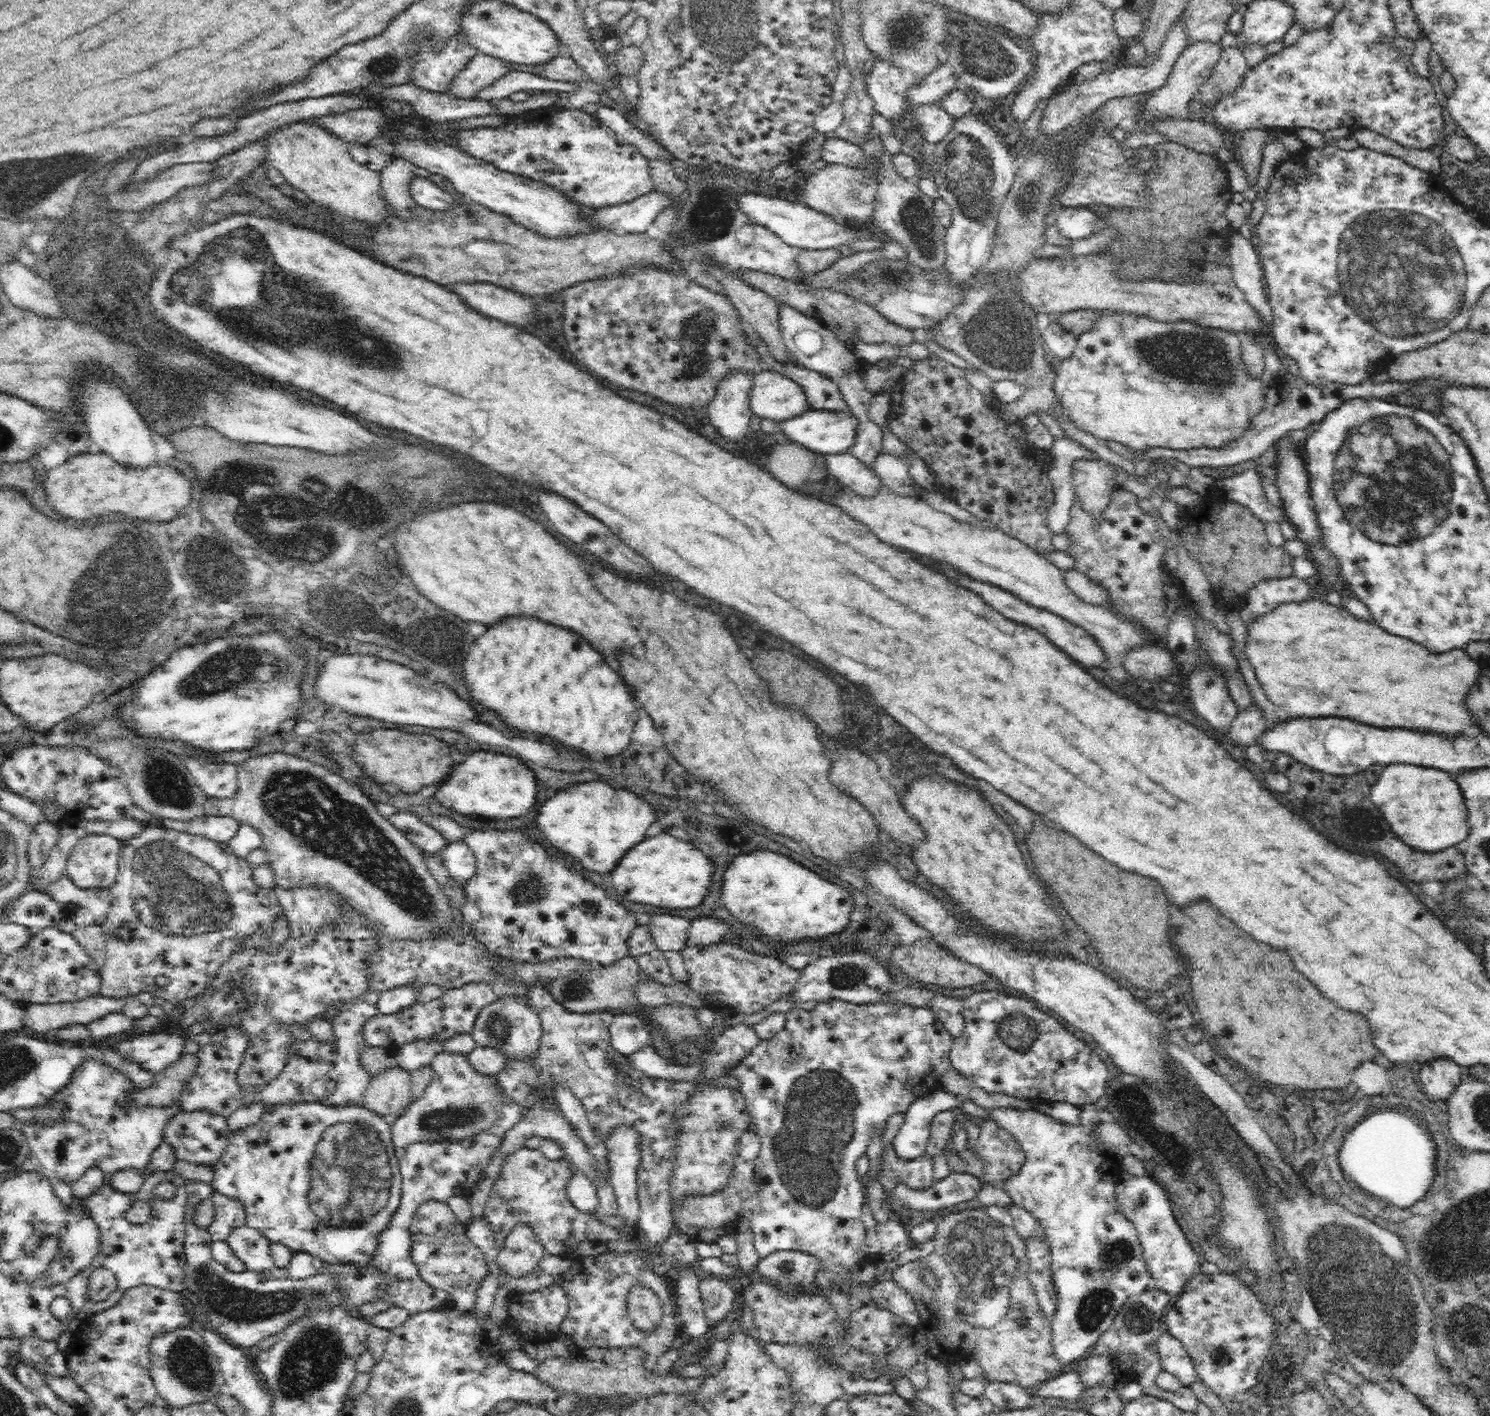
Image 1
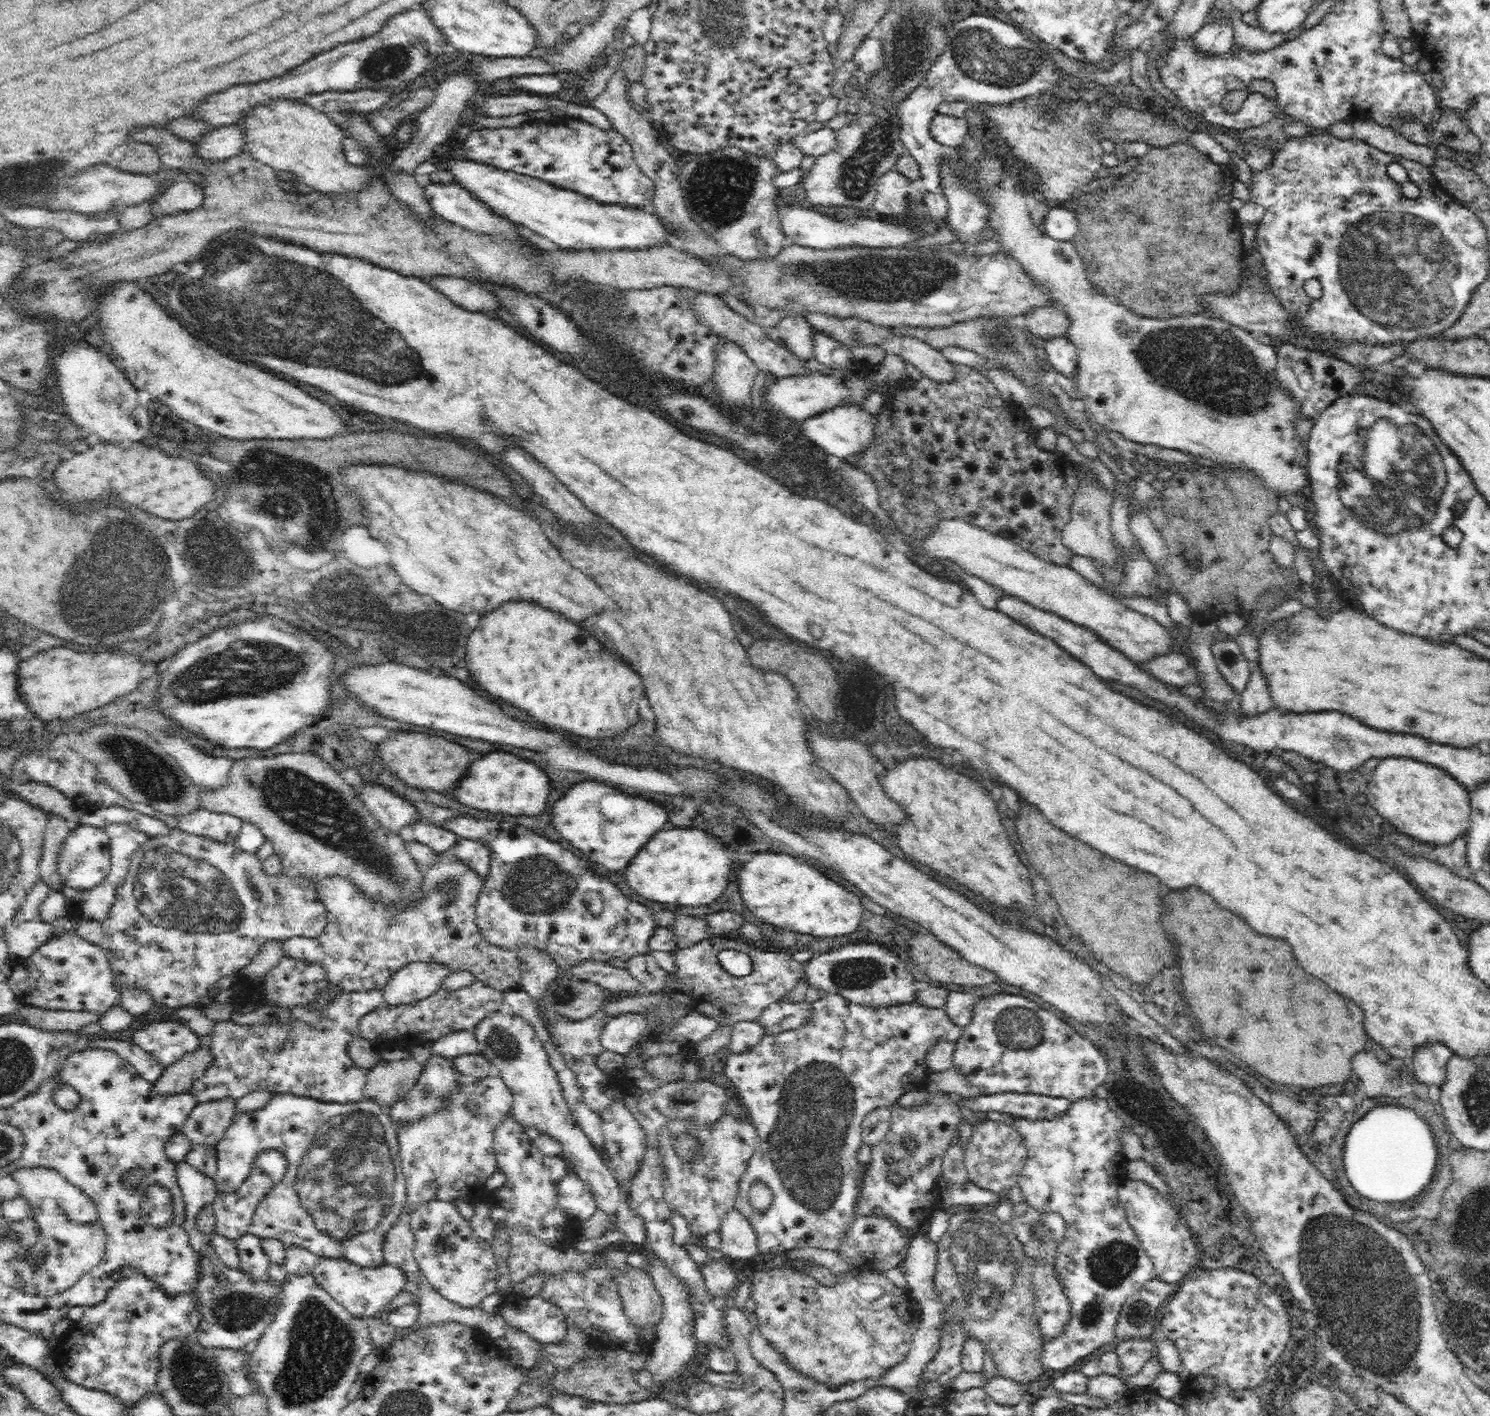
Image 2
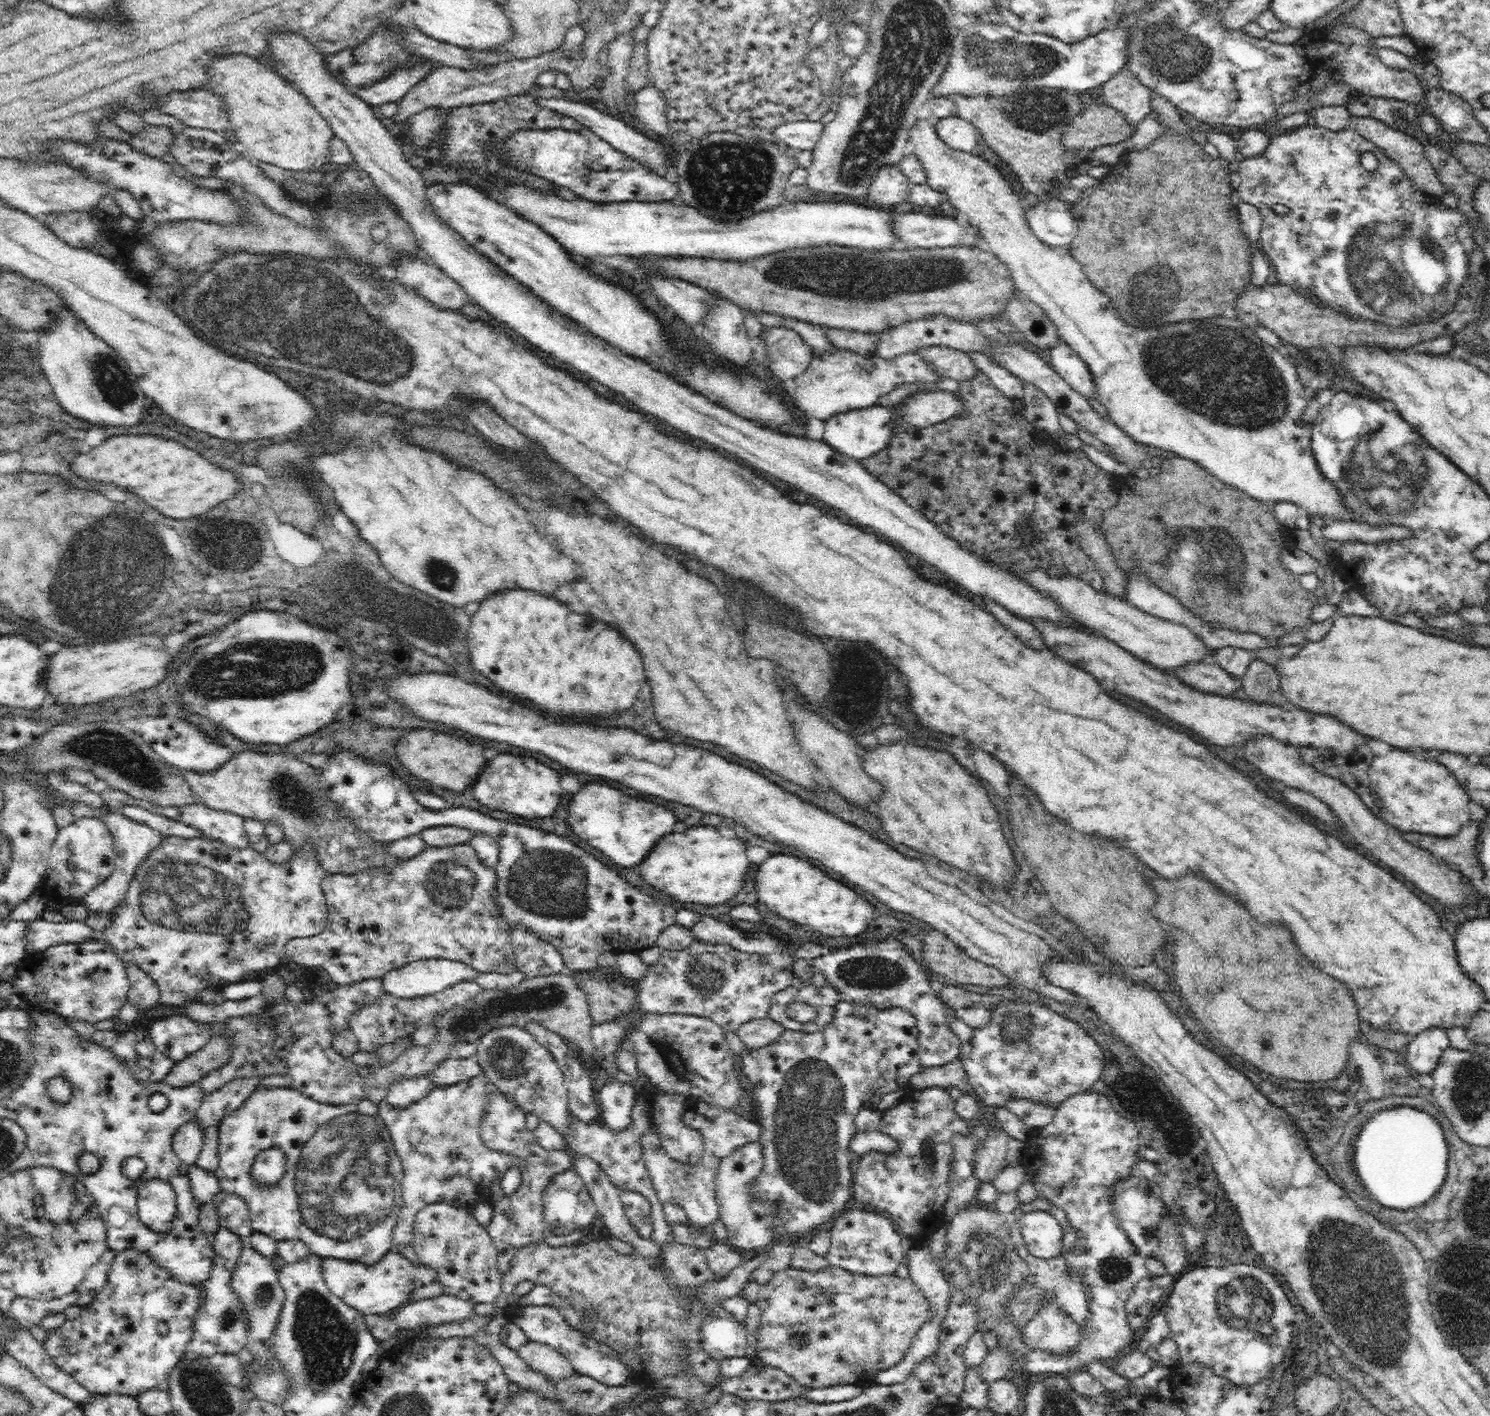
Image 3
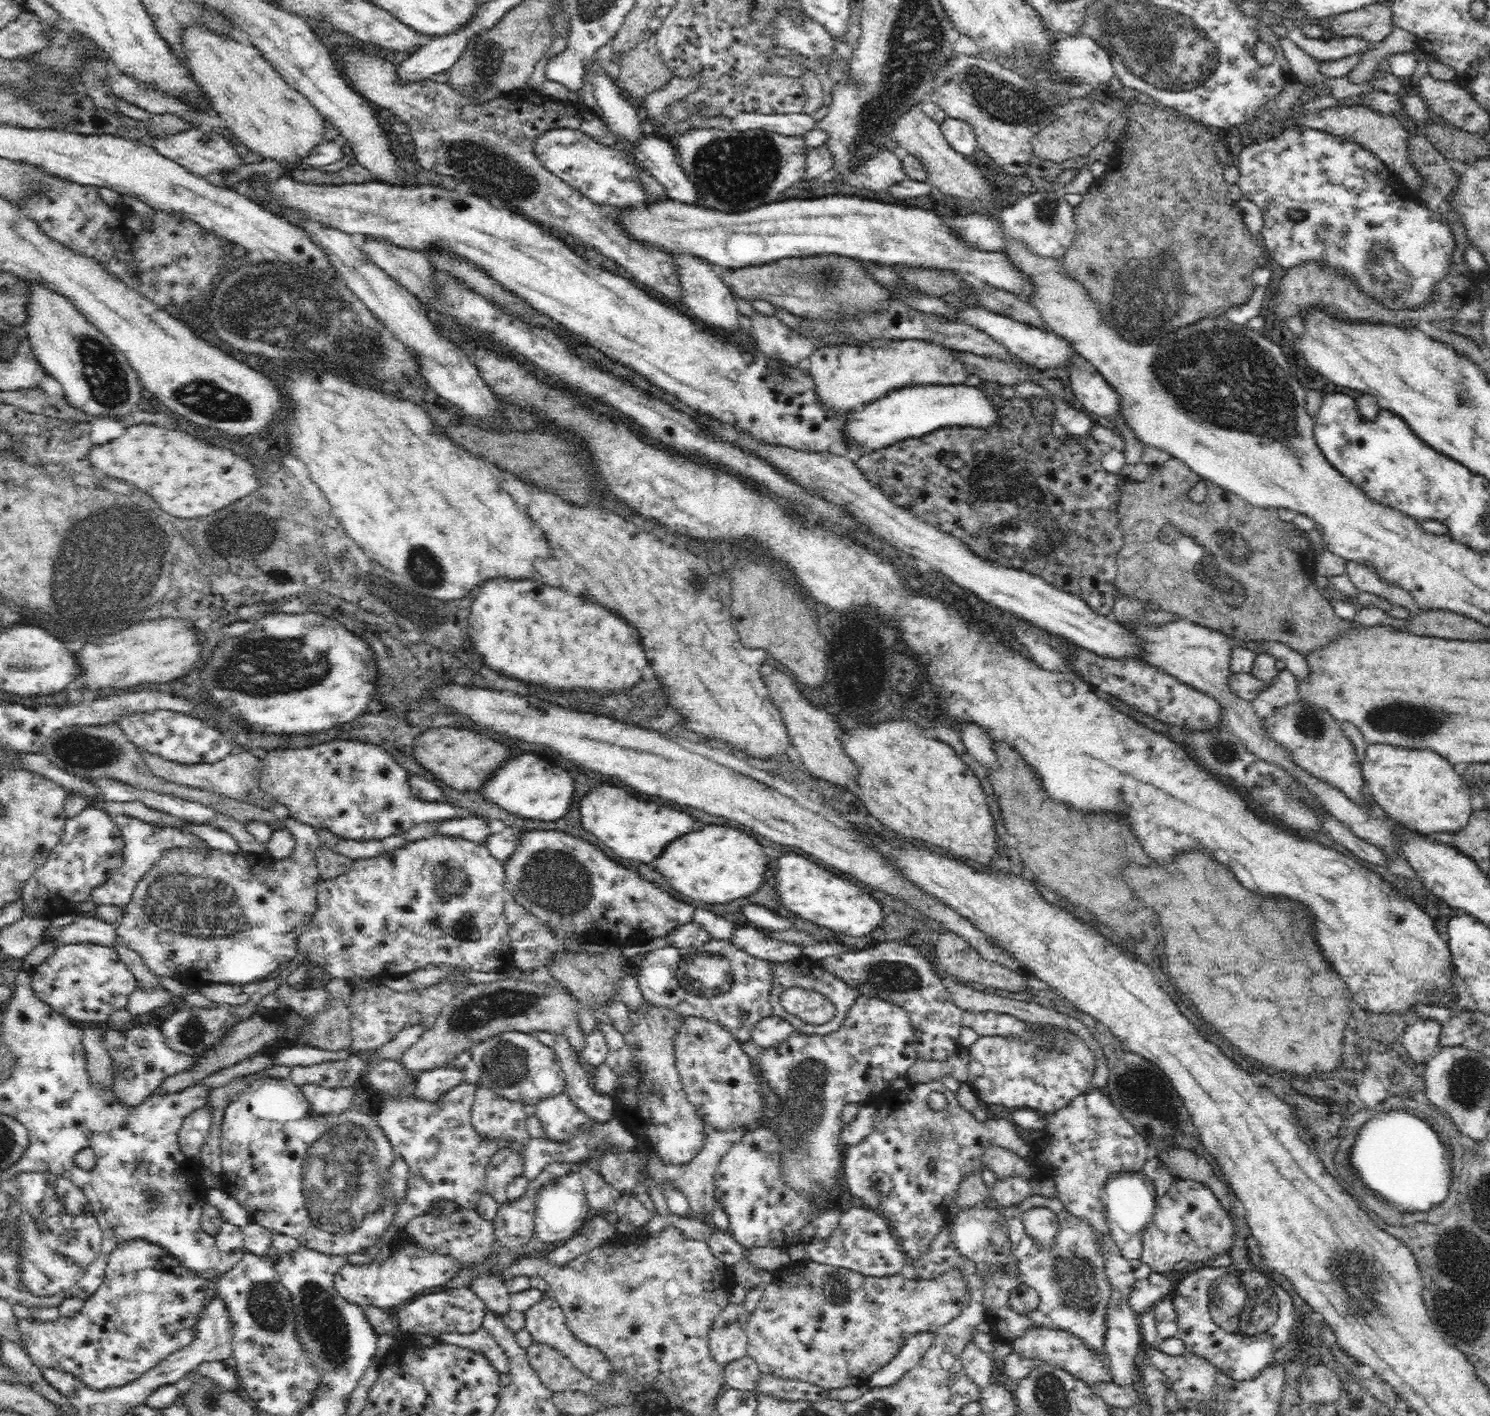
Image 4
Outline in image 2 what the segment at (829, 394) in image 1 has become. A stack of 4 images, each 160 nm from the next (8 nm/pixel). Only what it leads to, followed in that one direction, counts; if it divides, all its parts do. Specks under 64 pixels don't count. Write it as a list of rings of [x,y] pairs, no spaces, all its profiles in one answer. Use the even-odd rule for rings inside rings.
[[[702,293],[696,294],[695,306],[698,306],[700,315],[703,315],[708,324],[715,327],[715,331],[722,336],[726,344],[732,343],[740,347],[756,365],[756,368],[765,372],[766,375],[772,374],[777,378],[808,378],[808,376],[812,376],[812,370],[809,370],[806,361],[794,356],[780,342],[774,342],[769,336],[769,332],[765,331],[765,327],[759,325],[758,321],[749,322],[746,320],[746,316],[731,310],[722,298],[719,298],[716,294],[710,296]]]

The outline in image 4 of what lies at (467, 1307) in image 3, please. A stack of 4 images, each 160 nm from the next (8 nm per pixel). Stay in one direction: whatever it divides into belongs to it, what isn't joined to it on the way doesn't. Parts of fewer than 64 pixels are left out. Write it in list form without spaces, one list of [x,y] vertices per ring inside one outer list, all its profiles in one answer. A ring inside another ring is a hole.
[[[466,1287],[463,1289],[450,1289],[444,1292],[420,1295],[398,1312],[397,1321],[405,1335],[414,1338],[417,1333],[427,1330],[433,1331],[437,1336],[446,1332],[471,1333],[482,1325],[485,1312],[484,1302],[480,1301]]]

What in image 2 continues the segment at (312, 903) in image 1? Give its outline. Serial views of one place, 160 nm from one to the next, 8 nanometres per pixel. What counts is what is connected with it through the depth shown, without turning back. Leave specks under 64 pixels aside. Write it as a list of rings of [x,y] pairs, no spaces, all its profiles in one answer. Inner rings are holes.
[[[448,851],[442,854],[442,860],[430,868],[427,872],[427,880],[423,886],[425,899],[422,905],[416,905],[415,909],[408,909],[399,916],[392,917],[389,912],[384,912],[380,905],[372,904],[372,901],[364,900],[360,896],[357,887],[348,884],[344,878],[327,877],[312,883],[312,892],[321,900],[325,910],[324,930],[320,935],[308,937],[306,935],[293,935],[284,941],[284,949],[288,955],[294,958],[323,959],[327,963],[327,969],[331,971],[334,984],[340,986],[344,992],[358,992],[360,990],[379,990],[390,982],[396,973],[412,963],[432,963],[444,965],[449,972],[462,972],[468,970],[474,974],[476,981],[484,983],[505,993],[506,991],[521,990],[521,978],[523,970],[517,952],[502,950],[496,946],[488,945],[478,931],[476,925],[475,906],[482,878],[472,873],[468,866],[463,866],[458,858]]]

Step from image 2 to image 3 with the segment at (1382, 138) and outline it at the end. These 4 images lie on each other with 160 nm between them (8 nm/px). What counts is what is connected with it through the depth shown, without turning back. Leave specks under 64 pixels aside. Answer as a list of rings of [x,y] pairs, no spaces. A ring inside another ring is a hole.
[[[1353,117],[1351,127],[1356,130],[1358,134],[1361,134],[1364,138],[1370,140],[1370,142],[1376,144],[1376,146],[1384,149],[1392,158],[1398,159],[1398,161],[1402,163],[1403,169],[1407,170],[1408,174],[1411,174],[1411,177],[1415,179],[1415,182],[1418,182],[1422,190],[1432,195],[1440,195],[1447,198],[1446,189],[1444,189],[1444,185],[1440,182],[1440,178],[1436,175],[1436,171],[1430,159],[1427,157],[1427,150],[1418,139],[1390,128],[1388,125],[1376,121],[1376,118]]]

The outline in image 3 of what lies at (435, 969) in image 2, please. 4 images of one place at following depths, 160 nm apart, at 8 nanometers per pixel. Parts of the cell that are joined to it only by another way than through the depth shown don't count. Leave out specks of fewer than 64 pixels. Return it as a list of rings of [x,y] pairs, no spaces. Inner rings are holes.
[[[423,959],[390,970],[381,981],[386,993],[398,999],[413,999],[440,992],[466,979],[472,980],[476,974],[458,961]]]

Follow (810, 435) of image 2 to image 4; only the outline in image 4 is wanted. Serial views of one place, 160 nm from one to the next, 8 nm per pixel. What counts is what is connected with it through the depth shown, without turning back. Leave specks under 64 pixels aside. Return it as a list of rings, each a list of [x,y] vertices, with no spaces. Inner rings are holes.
[[[914,386],[888,393],[879,401],[871,402],[846,414],[840,430],[841,442],[852,450],[864,453],[892,446],[902,439],[916,439],[944,426],[986,426],[996,419],[992,405],[976,387]]]

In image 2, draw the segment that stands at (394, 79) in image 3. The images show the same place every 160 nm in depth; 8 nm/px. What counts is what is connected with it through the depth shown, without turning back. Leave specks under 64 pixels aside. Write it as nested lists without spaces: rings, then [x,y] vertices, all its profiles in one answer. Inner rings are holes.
[[[385,89],[324,91],[302,98],[304,105],[333,118],[344,113],[377,111],[386,102],[389,102],[389,95]]]

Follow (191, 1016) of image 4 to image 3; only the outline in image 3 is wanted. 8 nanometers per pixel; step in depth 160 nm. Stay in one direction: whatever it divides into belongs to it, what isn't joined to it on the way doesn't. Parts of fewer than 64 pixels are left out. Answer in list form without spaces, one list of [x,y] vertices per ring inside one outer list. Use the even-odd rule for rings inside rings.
[[[172,1015],[170,1018],[152,1022],[152,1024],[144,1030],[144,1034],[150,1037],[150,1041],[154,1043],[154,1047],[156,1047],[158,1052],[166,1055],[166,1057],[176,1063],[188,1055],[195,1053],[196,1050],[200,1050],[200,1048],[208,1042],[210,1030],[208,1025],[198,1024],[190,1020],[188,1016]]]

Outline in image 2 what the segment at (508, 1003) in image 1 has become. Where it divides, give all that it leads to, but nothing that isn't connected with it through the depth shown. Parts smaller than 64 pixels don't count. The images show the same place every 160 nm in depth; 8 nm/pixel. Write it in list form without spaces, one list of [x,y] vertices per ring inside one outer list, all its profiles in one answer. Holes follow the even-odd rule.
[[[503,1007],[501,1010],[488,1012],[475,1026],[473,1033],[478,1040],[478,1051],[488,1055],[495,1066],[495,1072],[503,1076],[515,1095],[515,1104],[510,1114],[513,1124],[520,1125],[524,1130],[534,1128],[542,1135],[555,1138],[562,1147],[560,1156],[564,1157],[569,1172],[579,1175],[585,1182],[594,1195],[597,1208],[614,1218],[623,1201],[620,1187],[607,1163],[604,1163],[602,1153],[596,1150],[570,1114],[534,1023],[524,1018],[524,1015],[507,1011]]]

